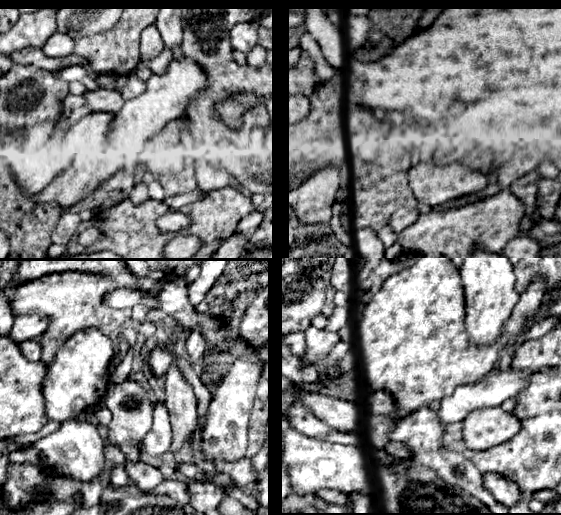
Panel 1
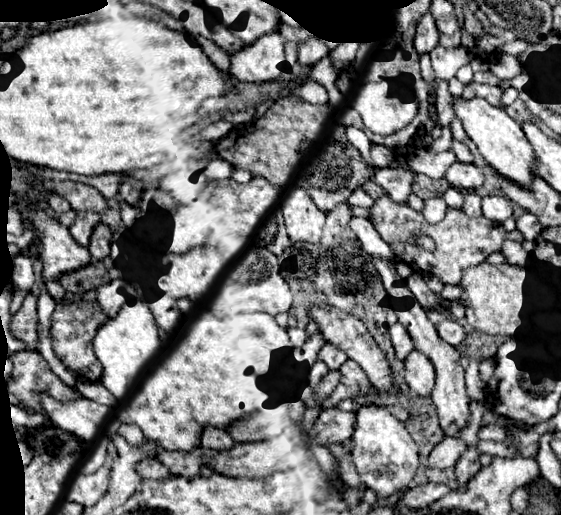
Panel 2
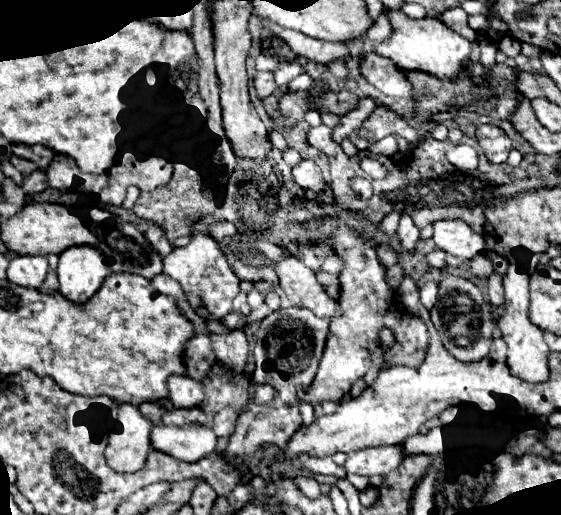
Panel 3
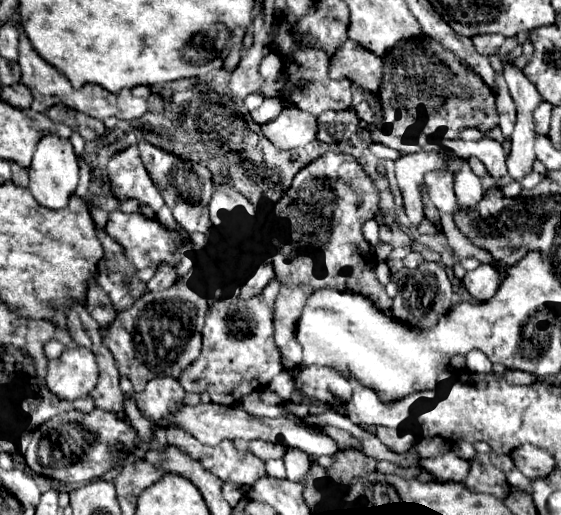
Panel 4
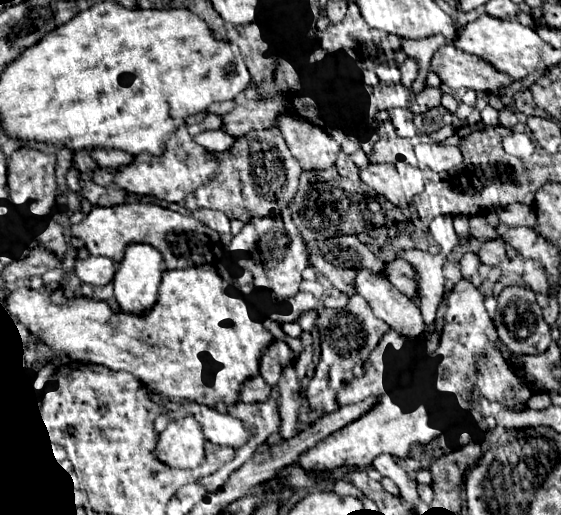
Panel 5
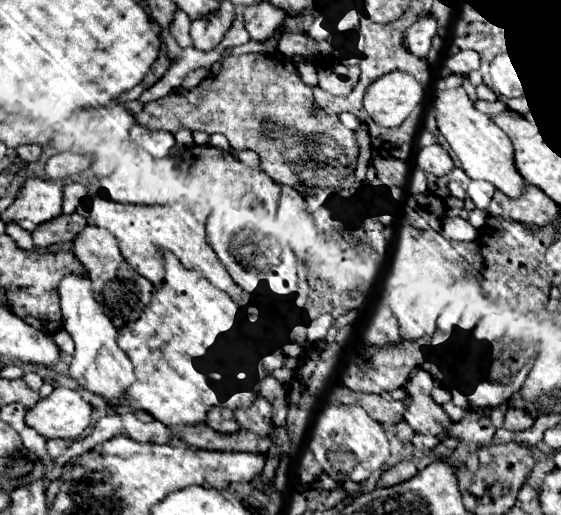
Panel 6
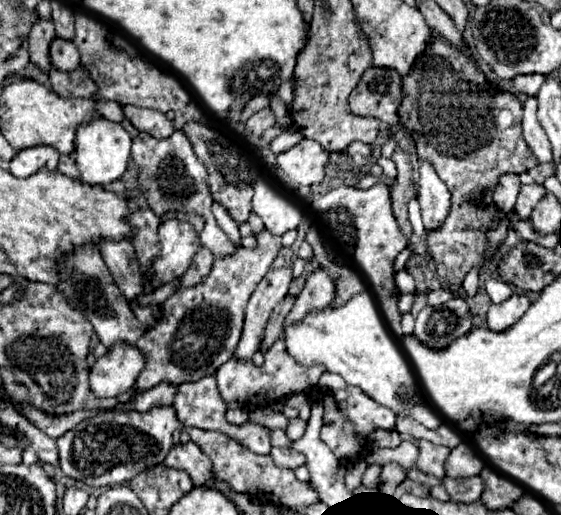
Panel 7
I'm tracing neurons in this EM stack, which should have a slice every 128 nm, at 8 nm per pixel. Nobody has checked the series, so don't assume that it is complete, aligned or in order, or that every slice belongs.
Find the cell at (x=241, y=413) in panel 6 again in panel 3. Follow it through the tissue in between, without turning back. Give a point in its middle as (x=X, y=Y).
(x=199, y=356)

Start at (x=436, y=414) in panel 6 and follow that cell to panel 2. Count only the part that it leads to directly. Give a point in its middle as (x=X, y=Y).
(x=450, y=395)

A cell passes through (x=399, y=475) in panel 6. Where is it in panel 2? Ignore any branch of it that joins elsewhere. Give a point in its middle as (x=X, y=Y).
(x=416, y=499)

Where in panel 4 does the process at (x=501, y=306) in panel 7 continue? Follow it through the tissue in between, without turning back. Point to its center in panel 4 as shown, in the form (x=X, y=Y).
(x=482, y=283)

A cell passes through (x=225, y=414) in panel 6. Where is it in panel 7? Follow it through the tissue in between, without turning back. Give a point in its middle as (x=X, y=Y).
(x=119, y=255)

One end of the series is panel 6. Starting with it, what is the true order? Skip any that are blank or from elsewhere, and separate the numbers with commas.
6, 2, 1, 5, 3, 4, 7

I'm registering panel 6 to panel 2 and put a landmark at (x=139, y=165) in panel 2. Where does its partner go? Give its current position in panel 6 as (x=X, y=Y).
(x=94, y=104)

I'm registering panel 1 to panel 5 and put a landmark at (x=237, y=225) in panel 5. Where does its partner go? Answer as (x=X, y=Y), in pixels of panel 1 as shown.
(x=379, y=238)

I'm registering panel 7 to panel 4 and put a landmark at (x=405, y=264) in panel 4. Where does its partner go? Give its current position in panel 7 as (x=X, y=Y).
(x=424, y=306)

